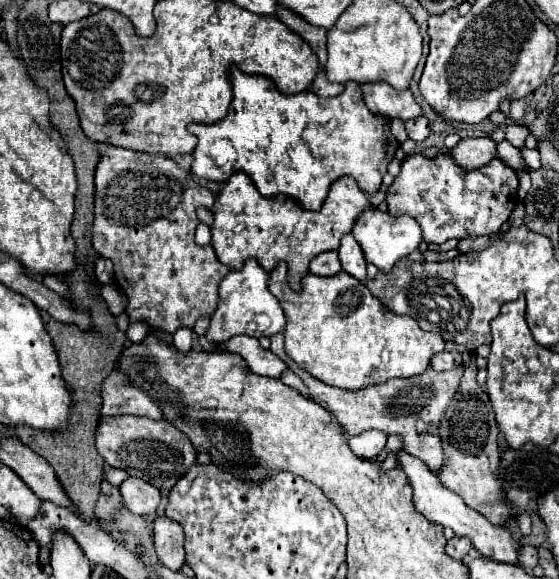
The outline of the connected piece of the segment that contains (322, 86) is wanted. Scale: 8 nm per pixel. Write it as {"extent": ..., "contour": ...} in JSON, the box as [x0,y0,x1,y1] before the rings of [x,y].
{"extent":[311,71,343,97],"contour":[[[321,71],[315,81],[313,81],[313,87],[311,87],[319,97],[331,97],[331,95],[339,95],[343,91],[343,85],[331,85],[327,79],[325,79],[325,73]]]}

